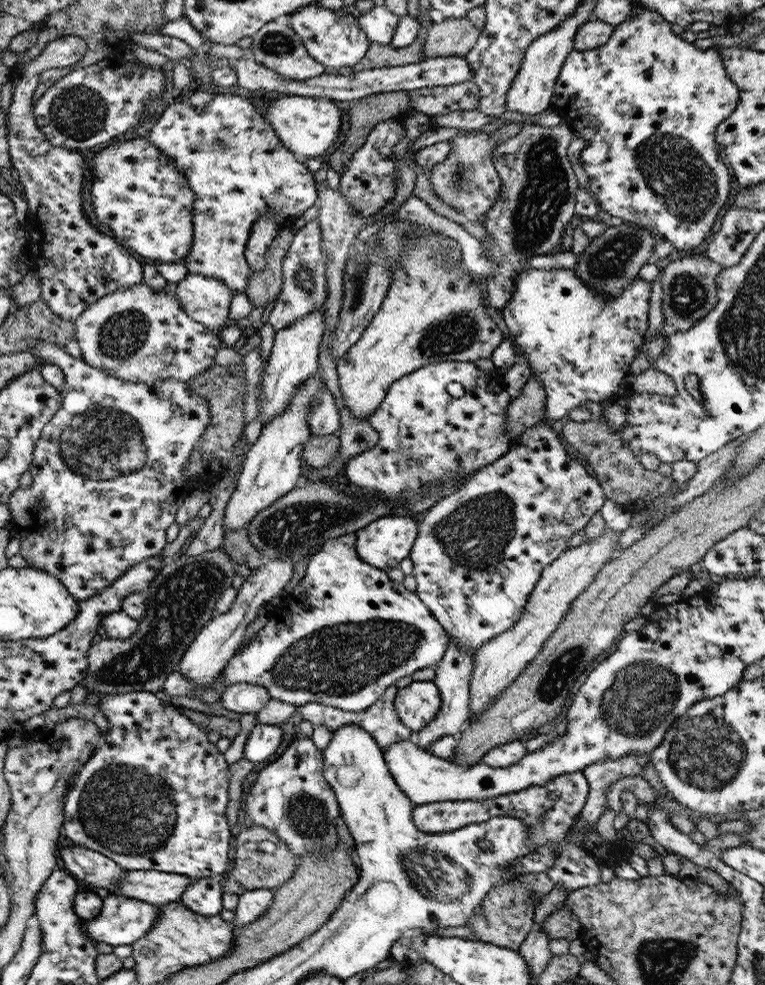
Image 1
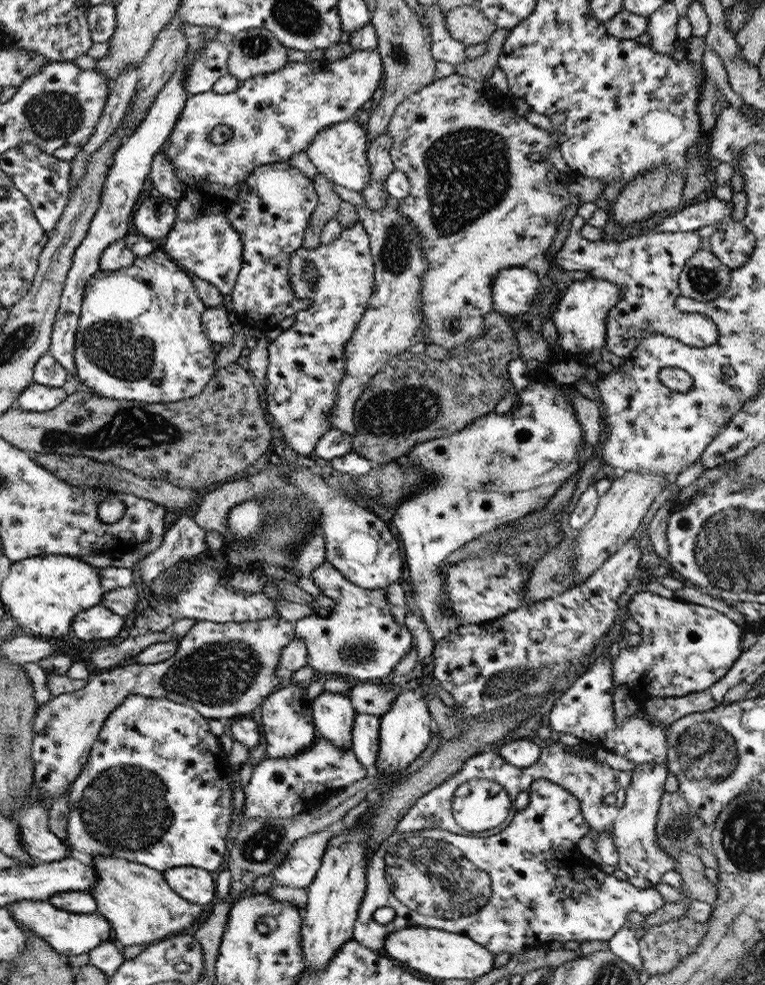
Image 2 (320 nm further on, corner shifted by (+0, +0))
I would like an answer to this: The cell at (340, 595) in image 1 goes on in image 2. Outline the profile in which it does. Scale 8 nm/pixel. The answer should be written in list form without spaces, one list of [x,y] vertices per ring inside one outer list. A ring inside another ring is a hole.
[[[324,561],[311,571],[310,577],[321,589],[322,594],[335,602],[330,609],[310,614],[305,618],[293,621],[294,638],[303,639],[306,644],[306,664],[314,670],[313,678],[325,678],[327,676],[341,677],[352,684],[362,682],[379,682],[389,679],[392,675],[393,666],[411,648],[413,638],[404,624],[397,624],[391,616],[386,605],[385,588],[365,590],[347,581],[337,569]]]

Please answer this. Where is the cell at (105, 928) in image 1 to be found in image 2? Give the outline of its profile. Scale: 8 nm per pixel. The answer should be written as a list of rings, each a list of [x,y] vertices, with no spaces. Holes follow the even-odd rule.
[[[23,899],[7,903],[4,906],[9,912],[11,919],[23,929],[29,930],[35,937],[39,937],[63,958],[76,956],[79,954],[87,954],[89,950],[93,950],[97,944],[101,942],[109,942],[109,931],[111,926],[107,923],[105,917],[99,915],[99,912],[91,912],[91,914],[72,914],[65,910],[57,910],[41,899]]]

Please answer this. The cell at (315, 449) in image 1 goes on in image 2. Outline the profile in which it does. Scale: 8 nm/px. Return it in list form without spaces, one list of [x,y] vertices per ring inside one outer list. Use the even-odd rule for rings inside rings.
[[[493,310],[491,312],[484,314],[483,328],[484,335],[475,337],[470,341],[467,341],[465,346],[459,345],[455,348],[450,348],[447,351],[448,357],[443,360],[431,359],[429,356],[424,355],[423,352],[416,350],[407,350],[402,353],[392,356],[390,359],[385,361],[385,364],[371,375],[368,385],[361,391],[361,394],[357,397],[357,400],[353,403],[352,410],[352,421],[353,421],[353,437],[351,437],[351,453],[356,453],[358,456],[365,458],[367,461],[377,466],[385,465],[390,461],[396,460],[399,457],[405,456],[405,453],[411,449],[413,446],[420,444],[421,442],[426,442],[435,438],[442,438],[445,436],[450,436],[451,434],[461,431],[467,423],[471,422],[474,418],[480,417],[481,415],[486,415],[488,412],[493,411],[493,407],[499,398],[505,394],[506,391],[510,390],[509,379],[507,374],[507,363],[509,360],[514,358],[520,358],[517,343],[514,339],[513,329],[505,323],[503,315],[495,313]]]

